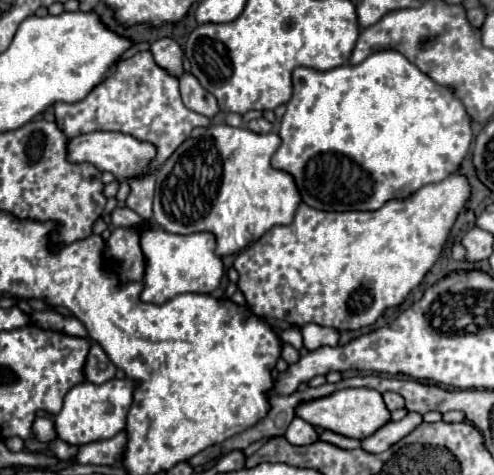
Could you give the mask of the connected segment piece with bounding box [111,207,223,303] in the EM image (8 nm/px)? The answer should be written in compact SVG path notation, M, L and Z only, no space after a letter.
M115 207L111 213L113 227L139 227L141 229L141 247L147 257L145 269L145 289L141 301L145 303L165 303L179 293L211 293L223 277L223 261L215 253L215 235L213 233L191 233L175 235L163 229L151 227L135 211L127 207Z

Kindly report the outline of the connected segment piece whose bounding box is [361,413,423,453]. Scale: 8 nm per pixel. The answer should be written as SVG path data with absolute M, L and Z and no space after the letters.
M409 413L401 421L389 421L379 431L375 431L367 439L363 439L361 441L361 447L367 453L383 453L391 445L395 445L399 439L403 439L405 435L409 435L421 421L423 421L423 415L421 413Z

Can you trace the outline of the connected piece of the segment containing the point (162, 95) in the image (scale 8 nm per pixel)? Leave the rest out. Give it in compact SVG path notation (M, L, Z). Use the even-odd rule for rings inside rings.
M137 51L133 57L119 61L117 69L97 85L83 101L55 103L55 121L67 137L91 131L119 131L139 141L147 141L157 149L155 161L147 165L147 173L157 173L171 153L189 139L195 127L209 127L211 119L187 109L179 95L179 79L159 67L151 51Z

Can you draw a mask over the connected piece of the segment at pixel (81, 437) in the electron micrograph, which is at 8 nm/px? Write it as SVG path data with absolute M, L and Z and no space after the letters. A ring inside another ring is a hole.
M111 379L101 385L83 381L83 383L75 385L65 395L63 409L55 417L55 429L57 429L59 439L63 439L71 445L85 445L91 441L115 437L115 433L123 431L127 425L127 411L133 403L135 387L137 387L137 383L133 379Z

